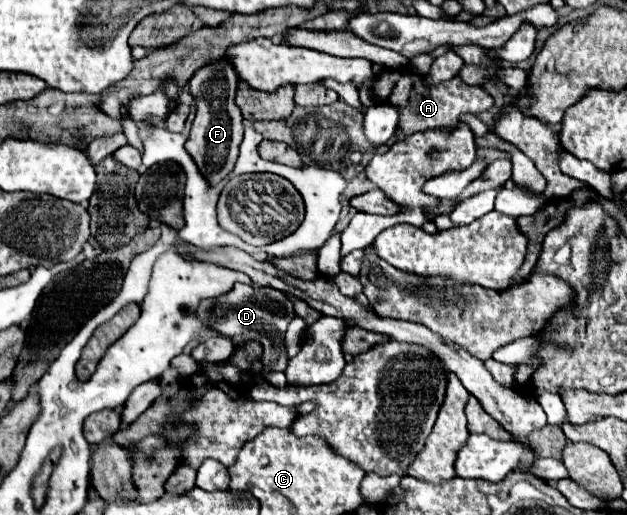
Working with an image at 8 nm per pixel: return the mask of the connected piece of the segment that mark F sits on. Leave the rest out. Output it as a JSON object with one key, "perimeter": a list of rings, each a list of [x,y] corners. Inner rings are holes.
{"perimeter":[[[220,59],[216,63],[208,63],[202,69],[198,69],[190,79],[190,93],[196,99],[196,119],[190,127],[190,135],[186,141],[186,151],[190,151],[198,171],[206,175],[210,187],[216,187],[222,179],[230,175],[234,169],[234,163],[238,159],[238,145],[242,141],[244,133],[244,119],[240,115],[240,109],[234,103],[236,87],[238,87],[238,75],[234,67]]]}

